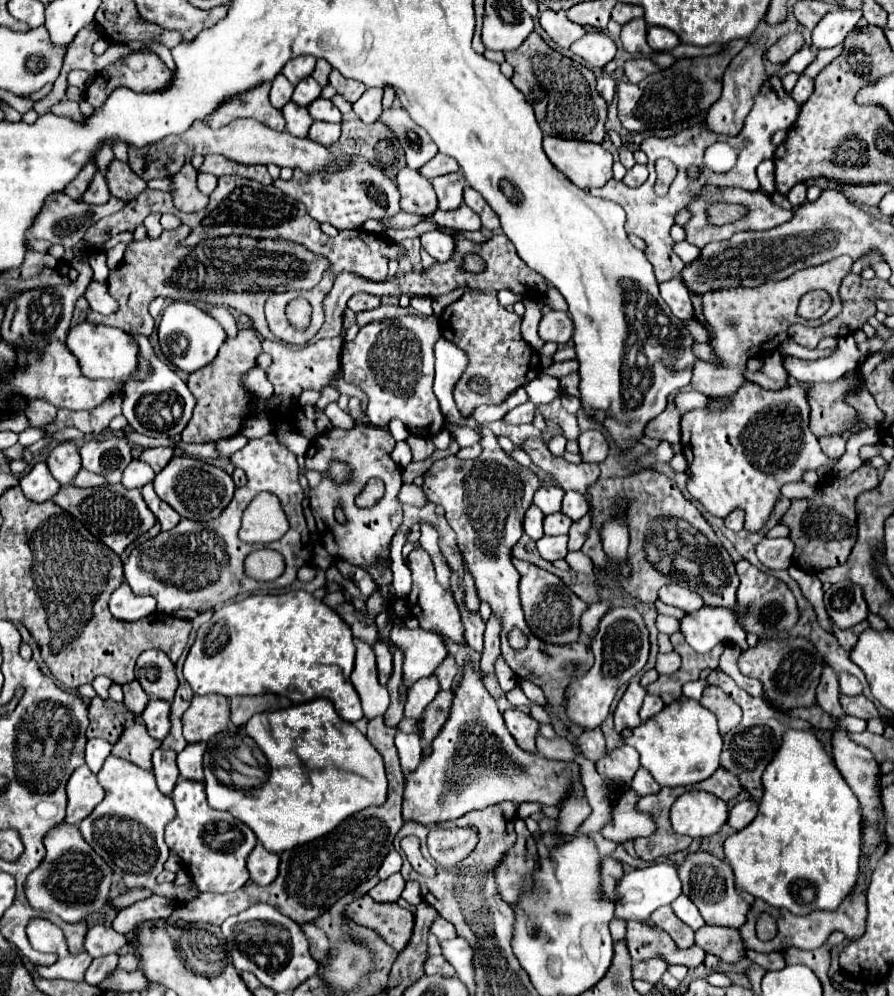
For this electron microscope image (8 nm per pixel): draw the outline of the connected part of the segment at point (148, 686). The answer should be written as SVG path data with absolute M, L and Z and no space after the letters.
M158 649L144 651L136 661L136 681L152 699L172 701L178 689L174 663Z

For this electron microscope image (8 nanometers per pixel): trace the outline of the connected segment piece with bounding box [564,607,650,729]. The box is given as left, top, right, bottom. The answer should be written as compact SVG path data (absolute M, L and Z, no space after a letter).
M634 607L610 609L610 613L606 613L602 621L598 623L598 633L590 637L590 649L596 657L592 669L584 677L572 681L564 693L566 695L566 715L574 725L582 729L598 727L606 719L618 687L630 681L646 665L650 641L648 641L648 629L640 613Z

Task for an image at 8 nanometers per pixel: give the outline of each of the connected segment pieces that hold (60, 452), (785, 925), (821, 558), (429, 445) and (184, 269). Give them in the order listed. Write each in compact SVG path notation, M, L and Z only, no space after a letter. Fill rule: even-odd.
M64 441L64 443L58 443L48 459L46 459L48 467L50 467L50 473L60 481L62 487L70 485L76 477L76 473L80 471L80 453L78 453L78 447L76 443L72 441Z
M858 877L858 883L854 887L854 891L850 893L850 897L836 909L836 911L816 911L816 913L810 913L806 917L796 917L796 915L790 915L786 909L776 909L776 907L770 907L766 905L764 901L758 901L752 905L750 913L748 913L748 921L740 927L740 933L742 933L742 939L746 943L748 949L754 949L754 951L760 951L760 953L770 953L770 951L786 951L788 947L798 947L798 949L818 949L832 931L842 931L848 939L858 939L862 933L864 933L864 927L866 927L866 893L864 893L866 885L862 881L862 877ZM762 913L768 913L770 917L774 917L774 921L778 923L778 933L772 941L760 941L756 937L756 921Z
M862 465L860 469L856 469L850 477L836 477L836 475L830 475L824 485L820 487L820 495L814 495L810 499L794 499L790 509L782 515L780 523L790 527L790 539L794 541L794 565L798 565L800 569L808 571L808 573L818 573L822 569L828 569L828 567L836 567L836 565L842 565L846 563L850 551L854 549L854 541L858 539L858 529L856 529L856 507L854 507L854 477L856 477L856 497L864 491L870 491L870 489L876 489L878 487L878 471L870 465Z
M412 433L406 439L406 442L412 451L413 461L422 461L436 450L431 439L424 439Z
M180 225L174 231L164 230L156 241L132 243L116 271L110 271L108 291L118 301L118 311L112 315L98 315L88 311L88 323L102 323L118 327L126 333L140 333L150 337L155 320L148 312L154 297L170 297L174 301L222 305L246 313L252 319L254 329L264 337L272 339L272 331L264 319L266 297L256 297L258 291L288 291L288 289L310 289L330 267L324 257L310 253L306 247L290 243L286 239L250 239L250 237L218 237L200 241L194 247L180 243L190 234L190 227Z

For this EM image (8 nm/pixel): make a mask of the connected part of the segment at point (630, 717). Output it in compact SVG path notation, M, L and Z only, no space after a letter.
M632 681L624 693L624 697L620 699L616 711L614 711L614 723L616 723L616 731L620 733L622 729L634 729L638 727L642 721L638 717L638 711L642 707L642 701L646 697L646 691L640 683Z

